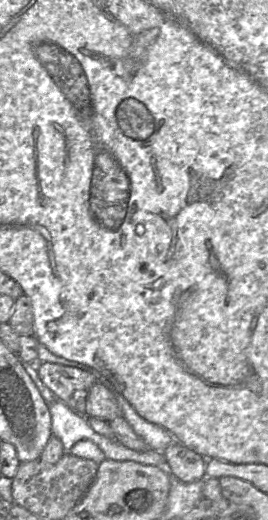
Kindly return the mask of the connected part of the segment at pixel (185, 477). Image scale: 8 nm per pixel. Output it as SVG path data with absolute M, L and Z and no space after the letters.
M174 440L163 452L167 470L173 477L184 483L192 483L206 477L206 461L191 449Z

